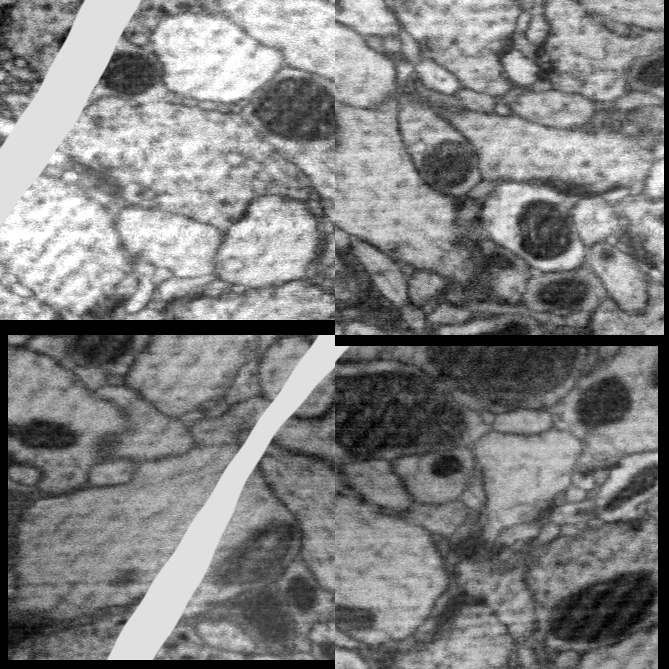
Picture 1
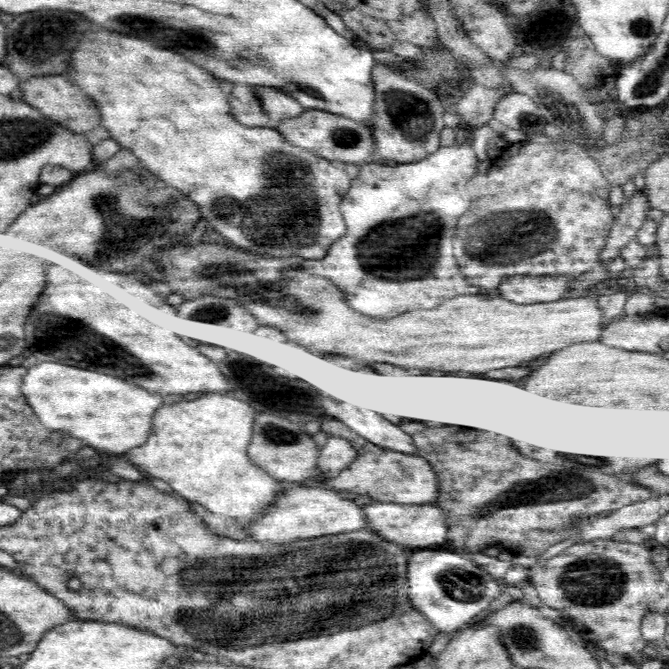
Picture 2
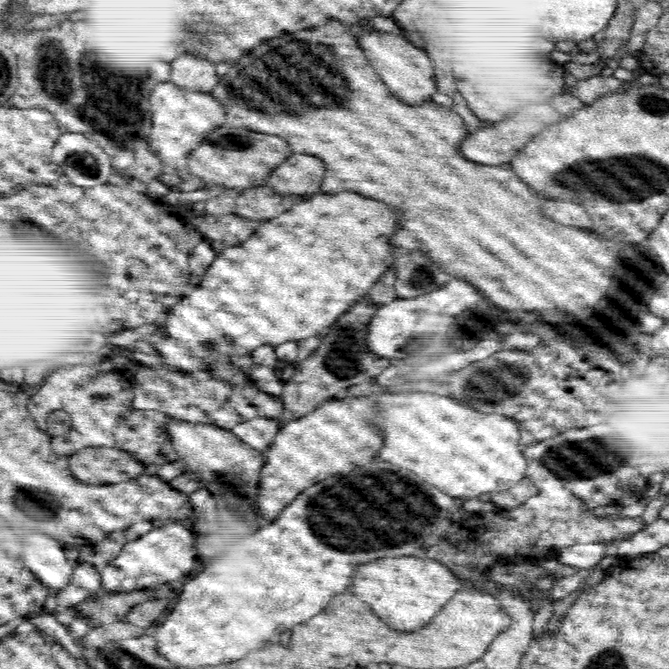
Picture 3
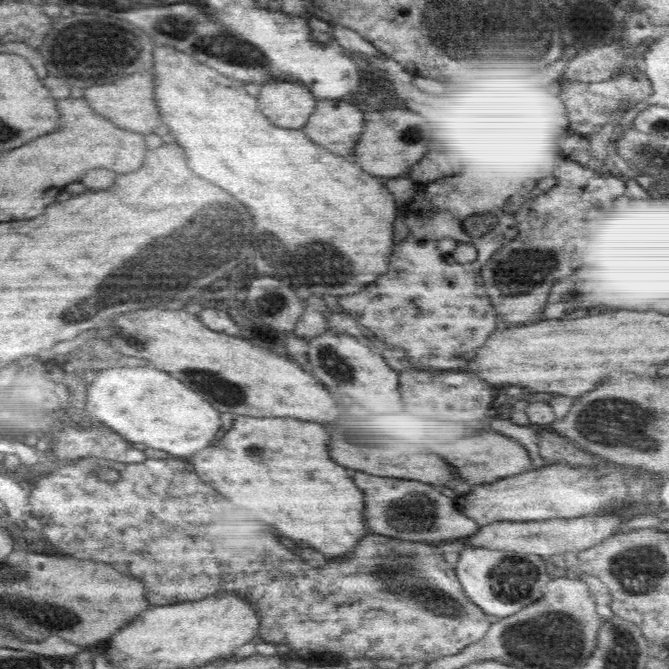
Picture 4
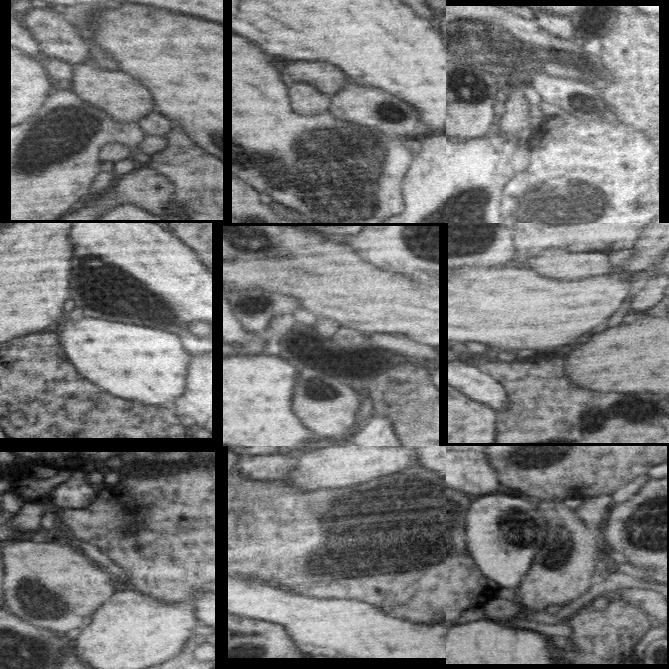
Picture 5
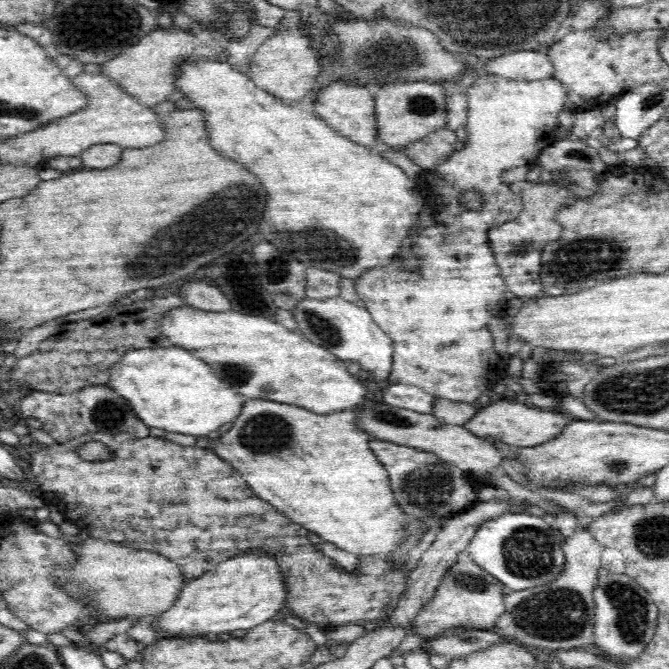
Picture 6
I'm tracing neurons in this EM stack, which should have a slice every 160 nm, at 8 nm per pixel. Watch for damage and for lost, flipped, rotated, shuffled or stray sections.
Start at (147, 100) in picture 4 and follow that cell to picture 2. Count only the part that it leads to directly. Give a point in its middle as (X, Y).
(65, 103)

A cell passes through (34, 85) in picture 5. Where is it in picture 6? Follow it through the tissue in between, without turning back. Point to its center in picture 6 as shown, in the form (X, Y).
(1, 84)

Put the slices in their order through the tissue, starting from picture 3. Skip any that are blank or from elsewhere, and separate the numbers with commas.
3, 1, 6, 4, 2, 5

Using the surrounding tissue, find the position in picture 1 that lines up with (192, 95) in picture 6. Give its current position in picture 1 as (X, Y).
(193, 416)

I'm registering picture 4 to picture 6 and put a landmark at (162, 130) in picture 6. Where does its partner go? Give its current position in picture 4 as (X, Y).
(166, 153)

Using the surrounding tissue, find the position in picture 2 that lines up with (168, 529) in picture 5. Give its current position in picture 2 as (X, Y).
(101, 558)

